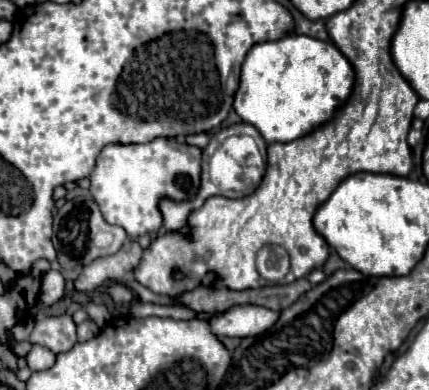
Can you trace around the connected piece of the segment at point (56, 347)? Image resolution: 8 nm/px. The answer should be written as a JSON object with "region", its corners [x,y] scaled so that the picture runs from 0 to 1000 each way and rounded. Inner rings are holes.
{"region":[[[159,805],[84,810],[68,877],[114,892],[128,908],[163,897],[179,877],[177,831]]]}

